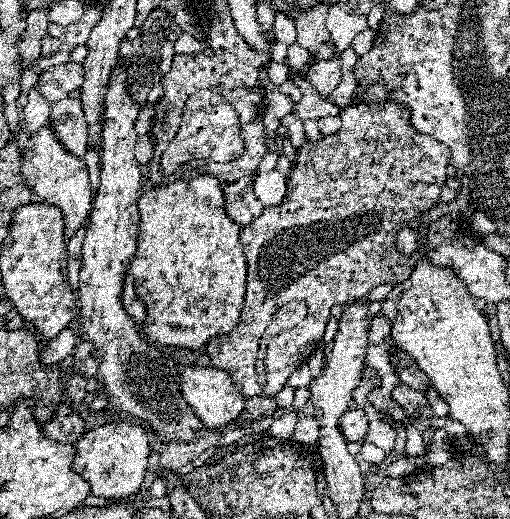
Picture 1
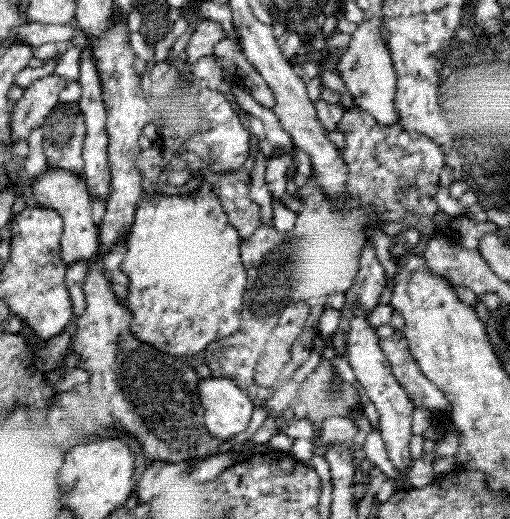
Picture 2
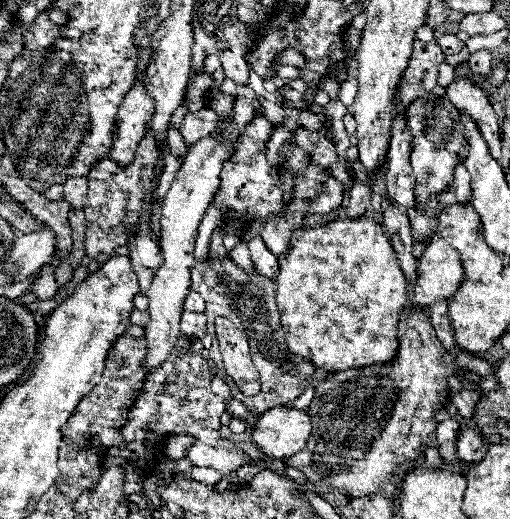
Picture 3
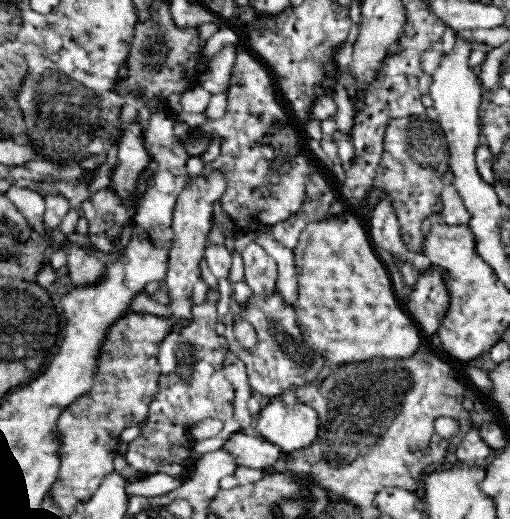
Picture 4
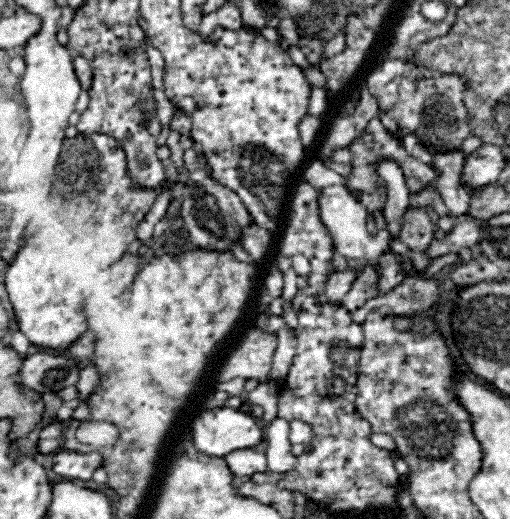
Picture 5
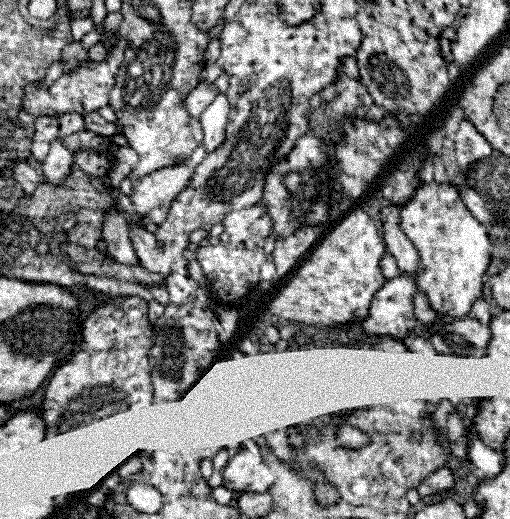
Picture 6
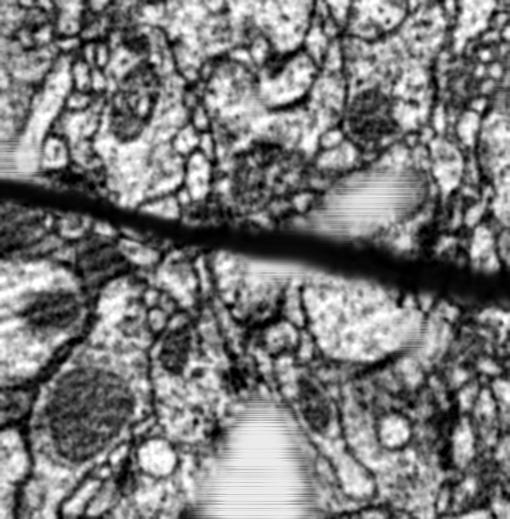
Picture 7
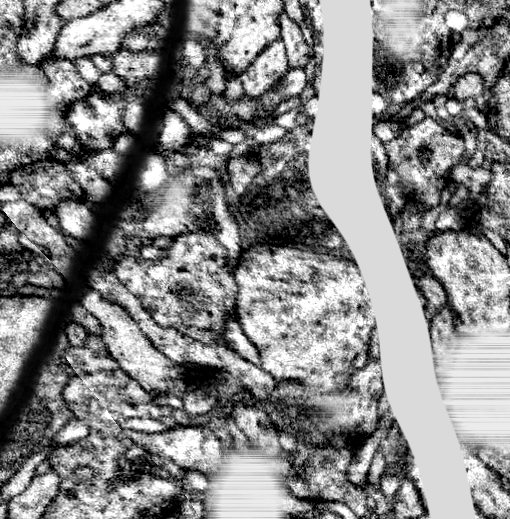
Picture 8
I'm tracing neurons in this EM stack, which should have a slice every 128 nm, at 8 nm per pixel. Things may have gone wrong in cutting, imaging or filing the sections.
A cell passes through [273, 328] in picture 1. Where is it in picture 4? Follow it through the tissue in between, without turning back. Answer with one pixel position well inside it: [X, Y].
[247, 337]

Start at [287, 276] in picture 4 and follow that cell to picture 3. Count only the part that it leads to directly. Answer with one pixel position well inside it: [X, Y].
[265, 263]

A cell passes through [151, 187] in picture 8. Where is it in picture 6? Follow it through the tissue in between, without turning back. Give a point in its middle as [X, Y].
[215, 118]

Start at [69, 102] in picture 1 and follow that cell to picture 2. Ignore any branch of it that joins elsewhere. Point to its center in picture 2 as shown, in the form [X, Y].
[62, 130]

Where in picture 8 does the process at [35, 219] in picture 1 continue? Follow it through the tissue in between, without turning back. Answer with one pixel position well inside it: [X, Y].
[476, 274]

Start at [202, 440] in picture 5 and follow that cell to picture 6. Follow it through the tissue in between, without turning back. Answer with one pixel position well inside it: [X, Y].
[244, 471]

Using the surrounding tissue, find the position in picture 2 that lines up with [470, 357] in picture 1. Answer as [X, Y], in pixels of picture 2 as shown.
[470, 357]

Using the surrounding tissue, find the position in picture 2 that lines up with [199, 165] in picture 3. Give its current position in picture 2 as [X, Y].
[320, 154]

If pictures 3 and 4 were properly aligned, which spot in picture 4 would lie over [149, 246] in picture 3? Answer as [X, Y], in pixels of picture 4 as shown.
[163, 230]

